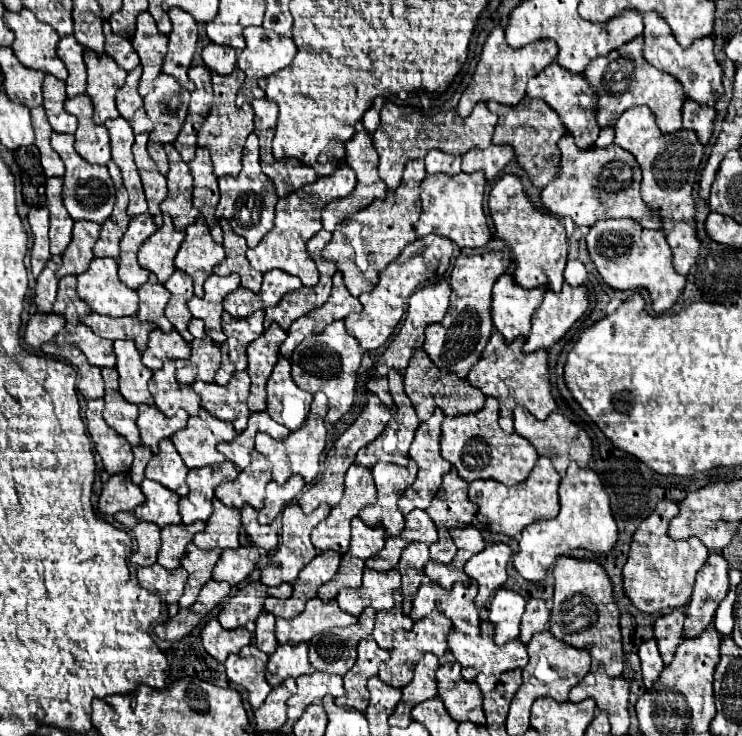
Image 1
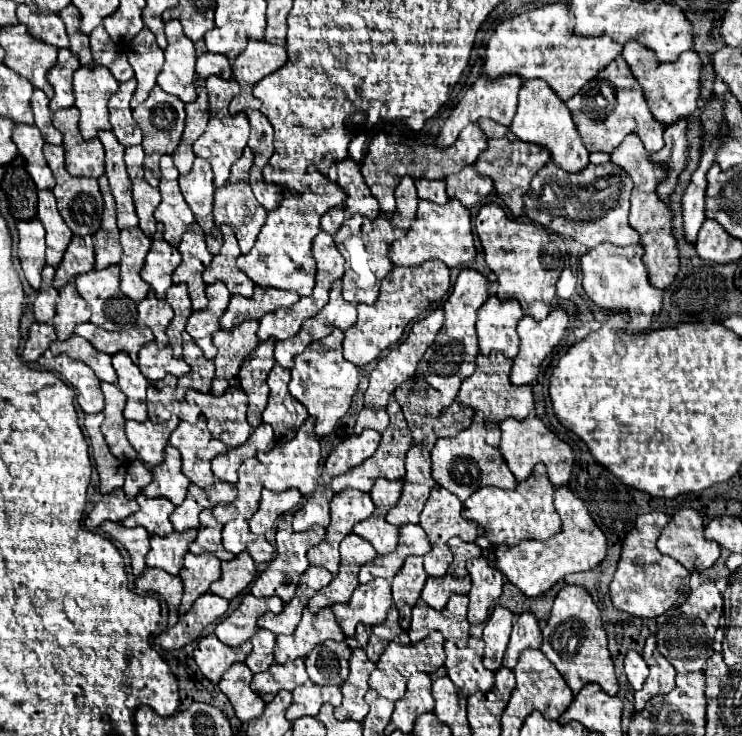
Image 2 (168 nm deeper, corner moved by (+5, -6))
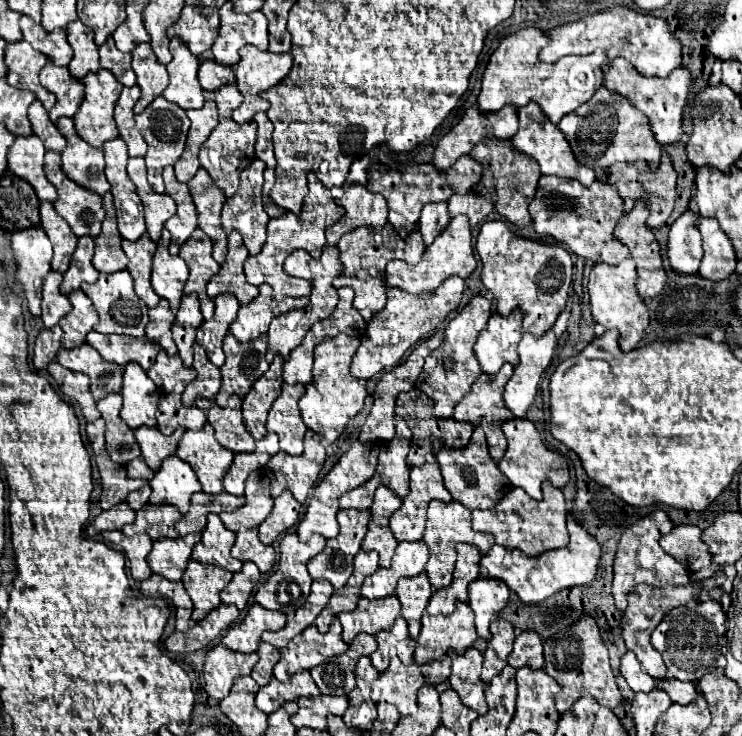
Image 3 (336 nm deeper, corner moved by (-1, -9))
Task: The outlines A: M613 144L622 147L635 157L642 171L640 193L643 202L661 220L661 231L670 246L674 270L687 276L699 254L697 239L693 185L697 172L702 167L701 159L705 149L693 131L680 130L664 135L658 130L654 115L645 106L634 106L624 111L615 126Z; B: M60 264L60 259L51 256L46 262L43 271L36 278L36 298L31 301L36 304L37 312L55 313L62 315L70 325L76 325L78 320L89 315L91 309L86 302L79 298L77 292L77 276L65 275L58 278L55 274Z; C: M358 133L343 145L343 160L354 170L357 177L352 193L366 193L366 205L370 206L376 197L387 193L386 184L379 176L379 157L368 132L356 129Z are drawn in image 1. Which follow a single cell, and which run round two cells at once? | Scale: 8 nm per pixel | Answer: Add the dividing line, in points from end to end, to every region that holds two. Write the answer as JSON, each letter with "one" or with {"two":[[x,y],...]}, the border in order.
{"A":"one","B":{"two":[[59,278],[56,298],[52,305],[53,312]]},"C":"one"}

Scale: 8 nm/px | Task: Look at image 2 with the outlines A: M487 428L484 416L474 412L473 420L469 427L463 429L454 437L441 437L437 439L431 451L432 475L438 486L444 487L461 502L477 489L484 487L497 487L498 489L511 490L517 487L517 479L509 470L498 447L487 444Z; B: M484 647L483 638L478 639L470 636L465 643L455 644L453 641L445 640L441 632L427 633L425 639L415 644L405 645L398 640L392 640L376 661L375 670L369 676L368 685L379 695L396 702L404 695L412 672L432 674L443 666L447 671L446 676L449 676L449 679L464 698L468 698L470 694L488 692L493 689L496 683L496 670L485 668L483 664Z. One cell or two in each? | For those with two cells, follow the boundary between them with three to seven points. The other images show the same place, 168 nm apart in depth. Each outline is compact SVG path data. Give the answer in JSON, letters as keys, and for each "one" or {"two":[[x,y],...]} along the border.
{"A":"one","B":{"two":[[446,640],[442,645],[445,656],[442,662],[443,665]]}}

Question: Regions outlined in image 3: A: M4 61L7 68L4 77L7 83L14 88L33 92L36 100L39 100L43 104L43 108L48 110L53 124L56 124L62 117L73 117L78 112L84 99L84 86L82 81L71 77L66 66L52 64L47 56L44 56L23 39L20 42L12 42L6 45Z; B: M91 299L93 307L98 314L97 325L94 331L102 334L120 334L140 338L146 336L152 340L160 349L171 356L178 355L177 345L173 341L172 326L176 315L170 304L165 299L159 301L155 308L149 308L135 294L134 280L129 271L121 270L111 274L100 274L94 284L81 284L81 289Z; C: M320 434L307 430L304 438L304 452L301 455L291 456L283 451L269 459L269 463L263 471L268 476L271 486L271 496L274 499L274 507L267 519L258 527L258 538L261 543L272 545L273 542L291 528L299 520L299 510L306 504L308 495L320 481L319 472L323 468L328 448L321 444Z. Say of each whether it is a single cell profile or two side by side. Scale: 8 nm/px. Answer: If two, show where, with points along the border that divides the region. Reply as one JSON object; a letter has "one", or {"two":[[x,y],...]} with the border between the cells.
{"A":{"two":[[49,60],[40,69],[38,74],[39,82],[55,99],[48,111]]},"B":{"two":[[150,308],[147,311],[148,321],[144,327],[146,335]]},"C":{"two":[[273,498],[287,490],[301,505]]}}

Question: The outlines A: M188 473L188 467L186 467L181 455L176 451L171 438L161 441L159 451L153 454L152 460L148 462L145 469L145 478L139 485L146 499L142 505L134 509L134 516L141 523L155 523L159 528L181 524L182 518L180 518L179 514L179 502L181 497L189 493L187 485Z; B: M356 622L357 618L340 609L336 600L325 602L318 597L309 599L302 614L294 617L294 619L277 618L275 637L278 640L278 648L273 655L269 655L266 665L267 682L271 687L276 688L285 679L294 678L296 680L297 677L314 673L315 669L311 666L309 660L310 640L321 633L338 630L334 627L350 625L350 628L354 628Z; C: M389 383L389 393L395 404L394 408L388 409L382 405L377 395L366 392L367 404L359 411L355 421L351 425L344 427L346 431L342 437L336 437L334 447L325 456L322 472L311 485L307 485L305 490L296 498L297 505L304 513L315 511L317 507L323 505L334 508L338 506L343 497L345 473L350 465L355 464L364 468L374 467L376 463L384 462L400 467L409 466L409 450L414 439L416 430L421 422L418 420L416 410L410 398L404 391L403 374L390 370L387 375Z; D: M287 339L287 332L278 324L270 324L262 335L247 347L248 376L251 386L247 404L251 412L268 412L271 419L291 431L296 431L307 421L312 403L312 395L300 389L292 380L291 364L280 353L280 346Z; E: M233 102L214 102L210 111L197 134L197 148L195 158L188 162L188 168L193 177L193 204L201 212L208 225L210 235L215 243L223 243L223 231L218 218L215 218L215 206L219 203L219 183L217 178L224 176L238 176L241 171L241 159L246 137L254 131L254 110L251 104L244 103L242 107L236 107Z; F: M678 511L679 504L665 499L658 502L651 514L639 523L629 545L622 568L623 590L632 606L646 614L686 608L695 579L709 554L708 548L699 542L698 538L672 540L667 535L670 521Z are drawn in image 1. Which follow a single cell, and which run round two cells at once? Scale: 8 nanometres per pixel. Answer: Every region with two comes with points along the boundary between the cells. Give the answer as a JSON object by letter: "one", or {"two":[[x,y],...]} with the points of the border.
{"A":{"two":[[145,478],[150,478],[166,486],[180,497]]},"B":{"two":[[278,644],[296,644],[298,642],[306,642],[308,644]]},"C":{"two":[[394,407],[394,414],[379,435],[368,442],[355,455],[353,458],[354,463]]},"D":{"two":[[280,354],[265,385],[266,411]]},"E":{"two":[[199,148],[204,147],[209,152],[212,172],[217,177]]},"F":"one"}

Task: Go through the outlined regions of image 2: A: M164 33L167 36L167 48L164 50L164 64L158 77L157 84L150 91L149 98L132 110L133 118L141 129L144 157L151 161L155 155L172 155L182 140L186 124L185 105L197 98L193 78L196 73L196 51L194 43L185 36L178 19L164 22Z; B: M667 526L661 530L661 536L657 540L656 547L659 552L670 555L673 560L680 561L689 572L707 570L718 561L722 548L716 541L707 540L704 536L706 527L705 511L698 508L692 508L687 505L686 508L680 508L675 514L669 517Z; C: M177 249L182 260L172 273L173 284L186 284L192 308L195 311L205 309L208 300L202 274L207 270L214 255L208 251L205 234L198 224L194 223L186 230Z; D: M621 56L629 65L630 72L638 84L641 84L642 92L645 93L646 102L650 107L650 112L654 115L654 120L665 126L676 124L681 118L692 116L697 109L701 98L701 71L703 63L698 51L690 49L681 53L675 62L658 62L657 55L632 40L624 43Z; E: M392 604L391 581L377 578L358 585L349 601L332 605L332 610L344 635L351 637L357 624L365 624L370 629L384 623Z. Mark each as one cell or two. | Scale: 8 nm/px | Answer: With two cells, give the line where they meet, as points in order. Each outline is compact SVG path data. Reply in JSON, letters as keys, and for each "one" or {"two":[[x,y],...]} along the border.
{"A":{"two":[[156,85],[158,84],[167,93],[178,97],[185,104]]},"B":"one","C":"one","D":"one","E":"one"}

